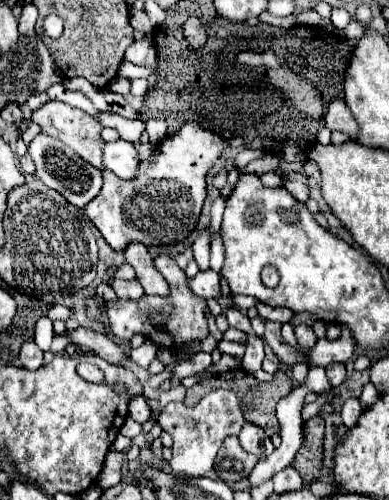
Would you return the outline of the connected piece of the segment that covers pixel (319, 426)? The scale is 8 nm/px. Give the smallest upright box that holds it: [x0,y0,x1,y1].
[293,416,325,484]

